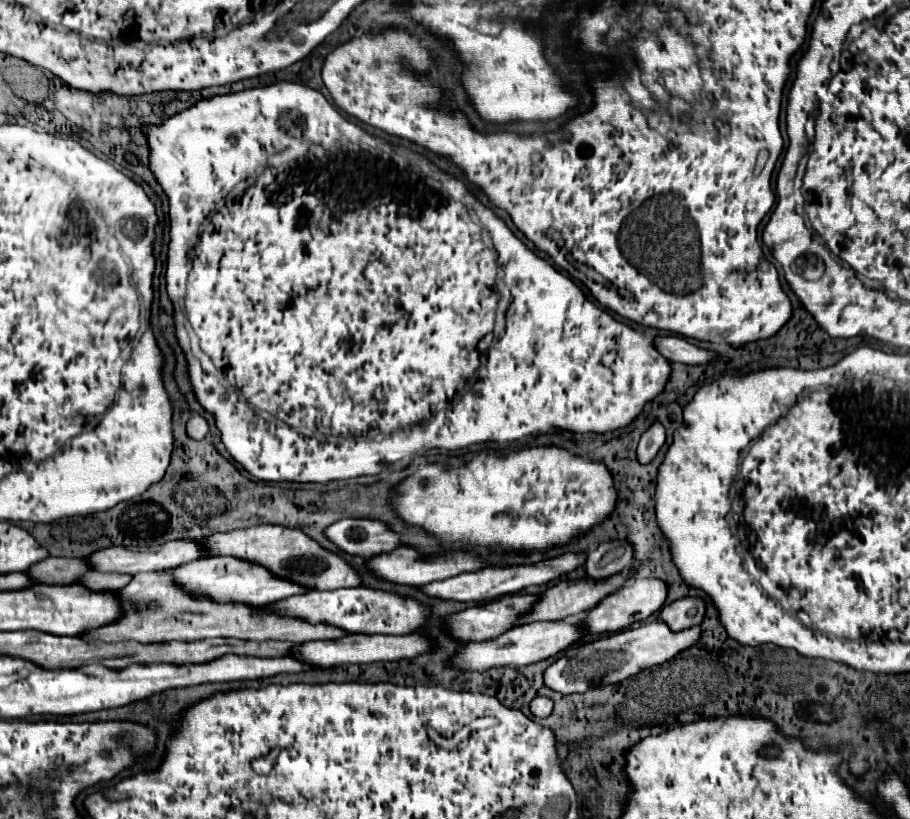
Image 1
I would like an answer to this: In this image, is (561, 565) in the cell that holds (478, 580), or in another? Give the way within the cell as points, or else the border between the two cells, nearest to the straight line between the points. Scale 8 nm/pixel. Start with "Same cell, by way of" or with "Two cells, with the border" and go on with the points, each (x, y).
Same cell, by way of (519, 572)

